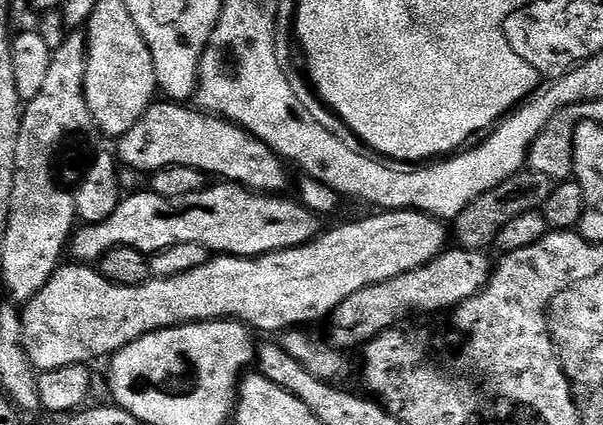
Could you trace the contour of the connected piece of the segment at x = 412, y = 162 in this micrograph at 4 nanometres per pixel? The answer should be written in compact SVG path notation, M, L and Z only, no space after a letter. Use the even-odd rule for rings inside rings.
M295 38L294 54L296 55L295 73L303 78L299 99L303 103L306 100L316 102L316 108L308 108L308 114L322 122L320 124L322 129L324 128L324 116L330 116L332 124L340 124L340 132L348 132L348 136L354 134L360 160L368 160L368 164L378 166L378 158L380 158L379 168L384 168L387 172L400 172L400 176L416 176L416 172L429 172L431 168L444 168L444 164L452 164L452 160L461 160L464 156L472 156L472 152L484 148L484 144L488 144L488 140L492 140L493 134L500 132L500 128L504 128L504 124L508 124L508 120L512 120L522 109L528 108L528 104L532 104L532 100L528 100L528 96L517 97L516 100L512 100L512 104L508 104L508 108L504 108L504 112L496 112L496 116L492 116L492 120L488 120L488 124L470 126L466 130L464 140L460 140L460 144L452 144L452 148L444 148L444 152L428 152L428 156L392 156L392 152L384 152L384 148L376 148L376 144L364 140L364 136L360 136L360 132L356 132L356 128L352 128L352 124L348 124L348 120L344 120L344 116L340 116L339 110L332 108L332 104L328 104L328 100L324 100L324 92L320 92L320 84L316 84L316 76L312 76L312 60L308 60L308 48L304 48L303 38ZM326 108L330 108L332 114L328 114Z

